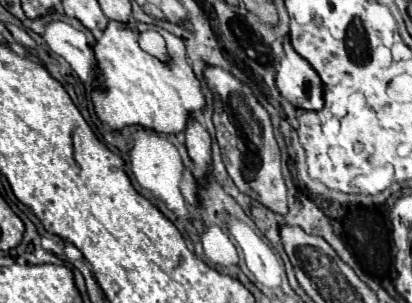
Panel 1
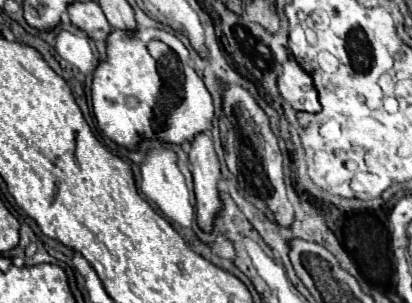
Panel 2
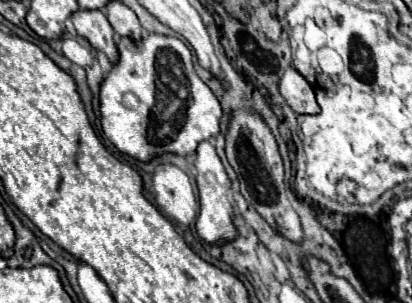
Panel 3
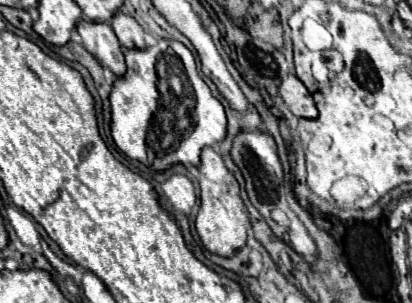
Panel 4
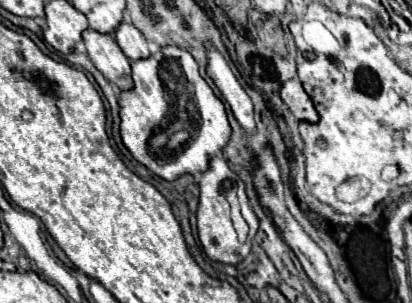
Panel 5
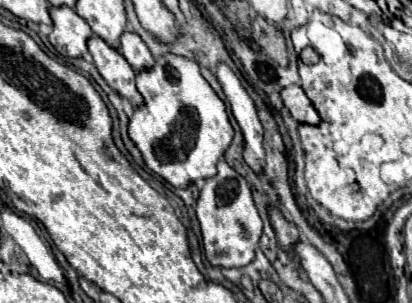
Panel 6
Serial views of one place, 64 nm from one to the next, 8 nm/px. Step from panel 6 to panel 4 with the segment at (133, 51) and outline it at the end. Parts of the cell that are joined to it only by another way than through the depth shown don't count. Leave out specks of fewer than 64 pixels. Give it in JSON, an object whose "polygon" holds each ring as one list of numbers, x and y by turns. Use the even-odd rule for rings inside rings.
{"polygon":[[118,12,112,22,110,22,116,38,120,40,122,48,126,50,144,50,146,42,144,42,144,30,140,28,140,24,124,12]]}

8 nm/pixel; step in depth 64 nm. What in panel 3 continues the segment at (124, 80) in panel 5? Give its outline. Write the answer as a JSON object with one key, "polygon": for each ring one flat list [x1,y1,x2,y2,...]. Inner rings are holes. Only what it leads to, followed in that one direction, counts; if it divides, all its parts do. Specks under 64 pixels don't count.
{"polygon":[[78,10,72,14,74,28,78,36,90,42,92,48,98,52,104,52,112,64,118,62,118,48,116,48,116,34,104,16,104,12,98,10]]}

